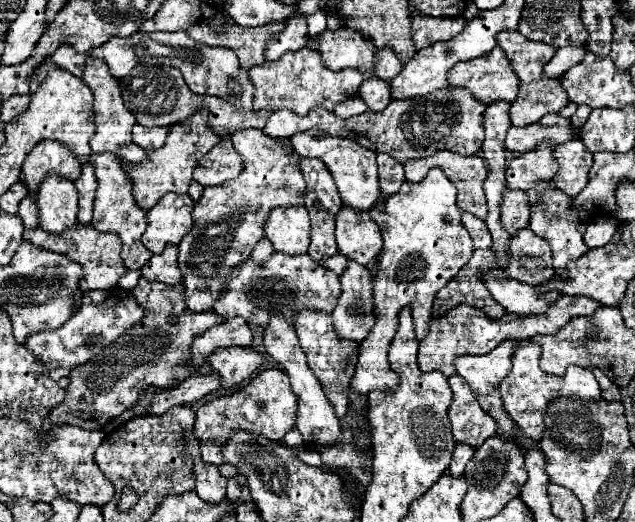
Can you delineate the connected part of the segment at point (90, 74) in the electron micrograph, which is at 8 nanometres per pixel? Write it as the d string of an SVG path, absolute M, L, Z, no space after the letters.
M86 58L82 80L86 82L86 86L94 94L94 124L96 124L96 132L90 138L92 152L112 152L112 154L116 154L122 144L130 142L130 130L136 124L134 116L122 104L118 80L108 72L108 66L104 64L104 60L98 60L98 58Z

